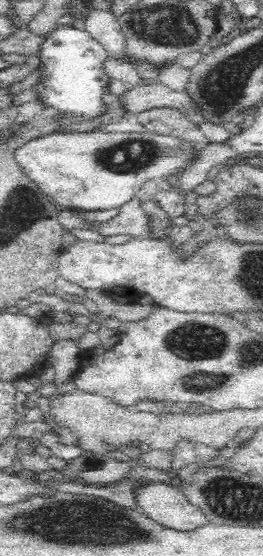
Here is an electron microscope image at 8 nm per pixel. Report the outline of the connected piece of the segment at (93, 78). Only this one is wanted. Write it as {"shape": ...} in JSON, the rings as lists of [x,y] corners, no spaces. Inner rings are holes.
{"shape":[[[60,25],[52,36],[42,43],[39,51],[41,65],[41,81],[35,87],[40,92],[39,101],[44,104],[44,113],[56,116],[100,116],[110,79],[102,70],[102,63],[109,56],[104,47],[93,39],[88,31],[80,31],[71,25]],[[45,105],[49,105],[48,108]]]}

